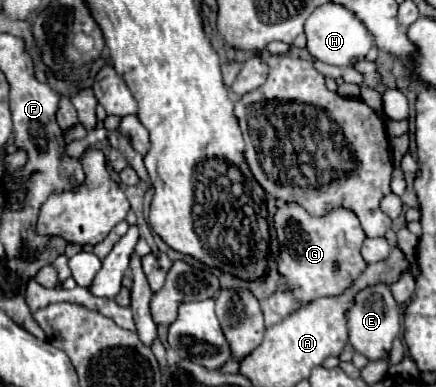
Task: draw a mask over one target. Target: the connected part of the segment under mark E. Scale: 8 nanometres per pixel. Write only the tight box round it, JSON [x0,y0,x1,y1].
[346,284,400,360]

